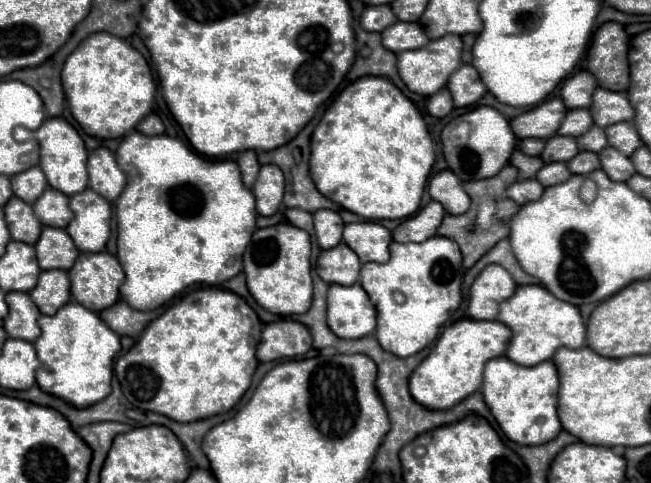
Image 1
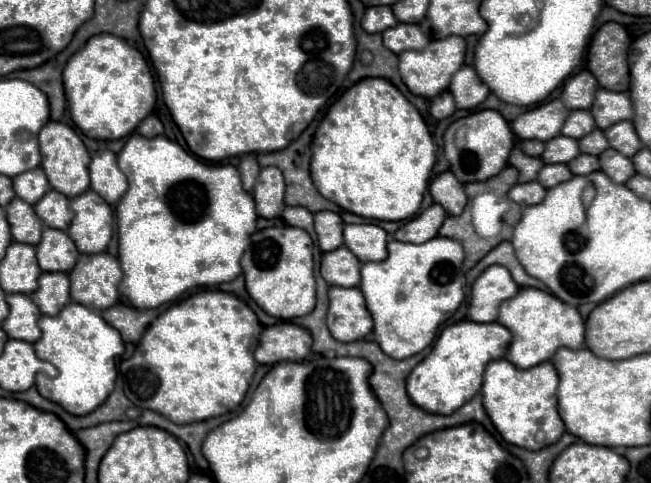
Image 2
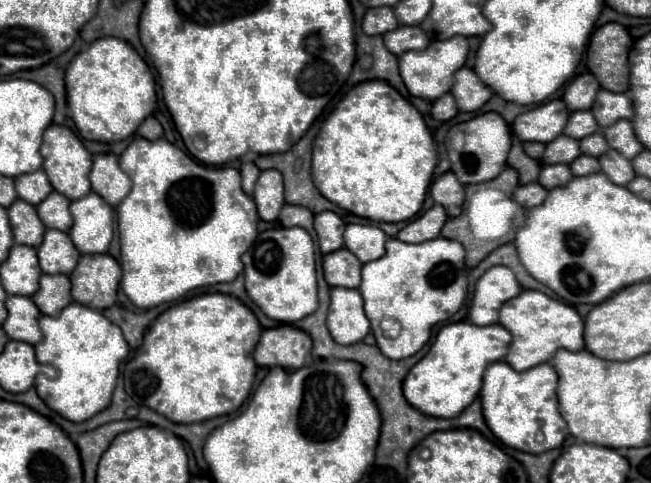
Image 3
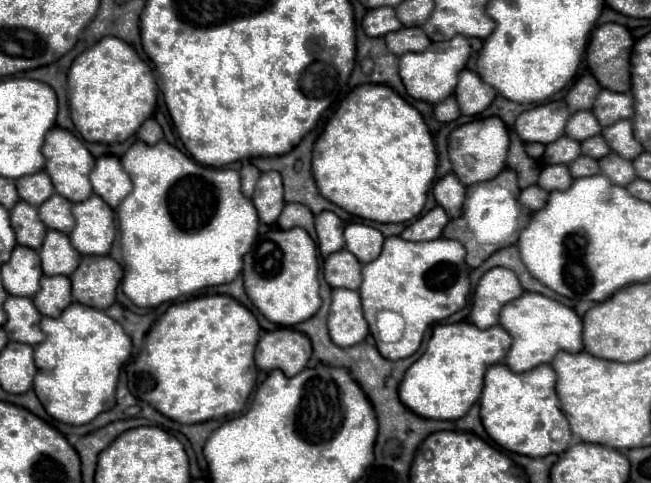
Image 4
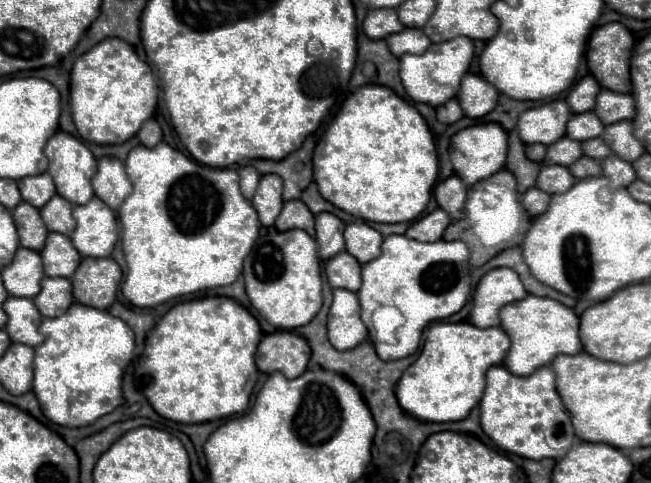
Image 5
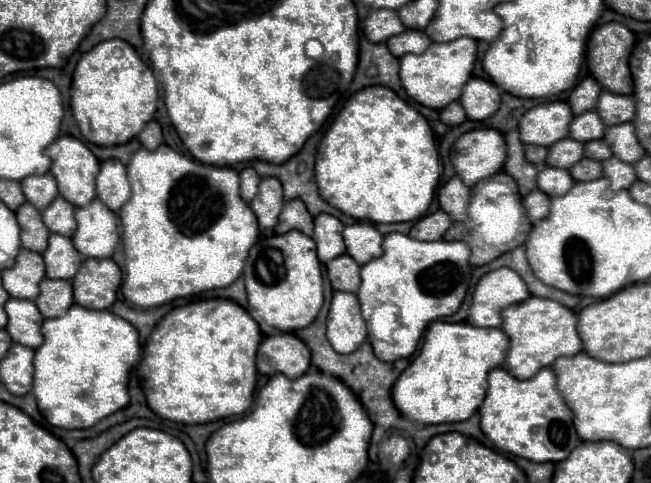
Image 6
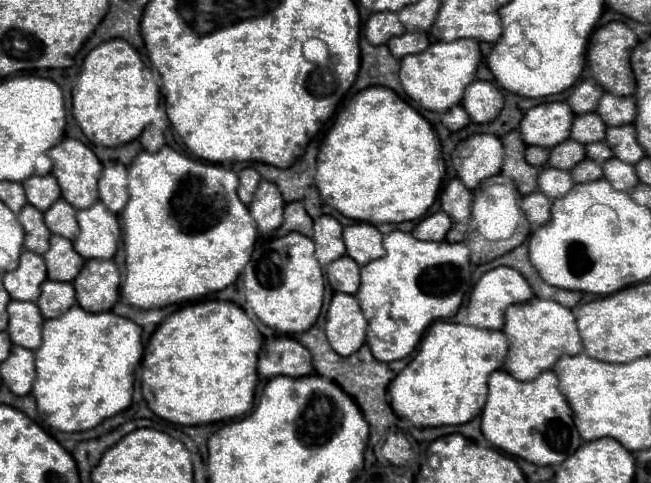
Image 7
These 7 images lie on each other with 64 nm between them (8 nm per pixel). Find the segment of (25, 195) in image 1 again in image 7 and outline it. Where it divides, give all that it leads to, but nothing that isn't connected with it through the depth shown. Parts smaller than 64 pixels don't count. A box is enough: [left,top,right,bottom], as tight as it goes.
[22,174,60,212]

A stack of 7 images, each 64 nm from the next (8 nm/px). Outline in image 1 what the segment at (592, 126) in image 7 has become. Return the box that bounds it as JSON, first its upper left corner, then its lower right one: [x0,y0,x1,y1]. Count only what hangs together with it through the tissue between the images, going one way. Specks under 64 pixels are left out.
[560,108,592,138]

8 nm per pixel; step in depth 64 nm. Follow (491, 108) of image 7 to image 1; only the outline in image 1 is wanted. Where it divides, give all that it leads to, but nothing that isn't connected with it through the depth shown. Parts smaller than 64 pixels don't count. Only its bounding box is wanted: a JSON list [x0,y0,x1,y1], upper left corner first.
[446,66,486,108]

